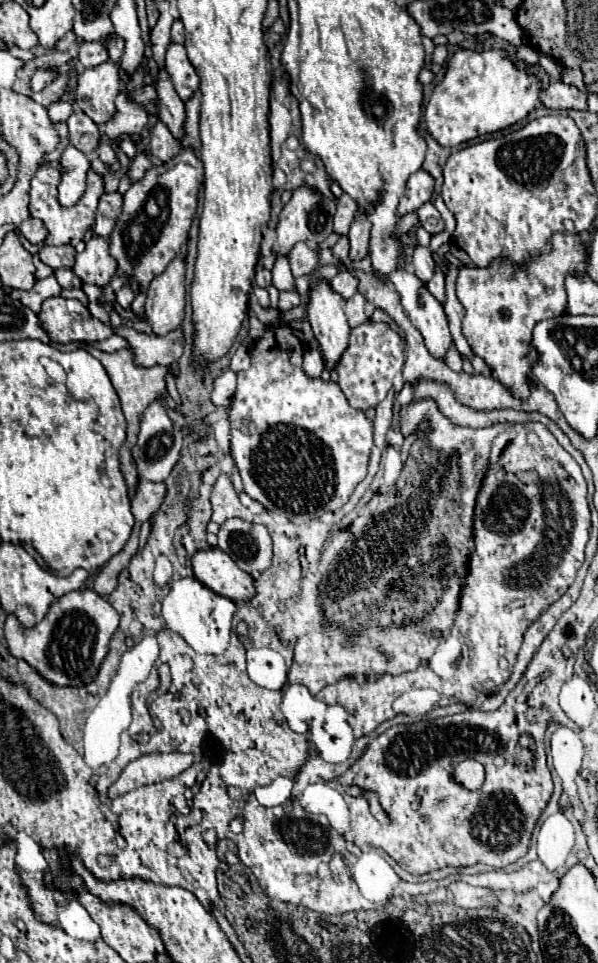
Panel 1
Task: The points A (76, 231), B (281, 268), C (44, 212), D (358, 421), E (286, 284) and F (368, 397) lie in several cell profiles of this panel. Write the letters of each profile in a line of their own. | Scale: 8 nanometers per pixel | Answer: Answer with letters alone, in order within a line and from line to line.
A C
B E
D
F

